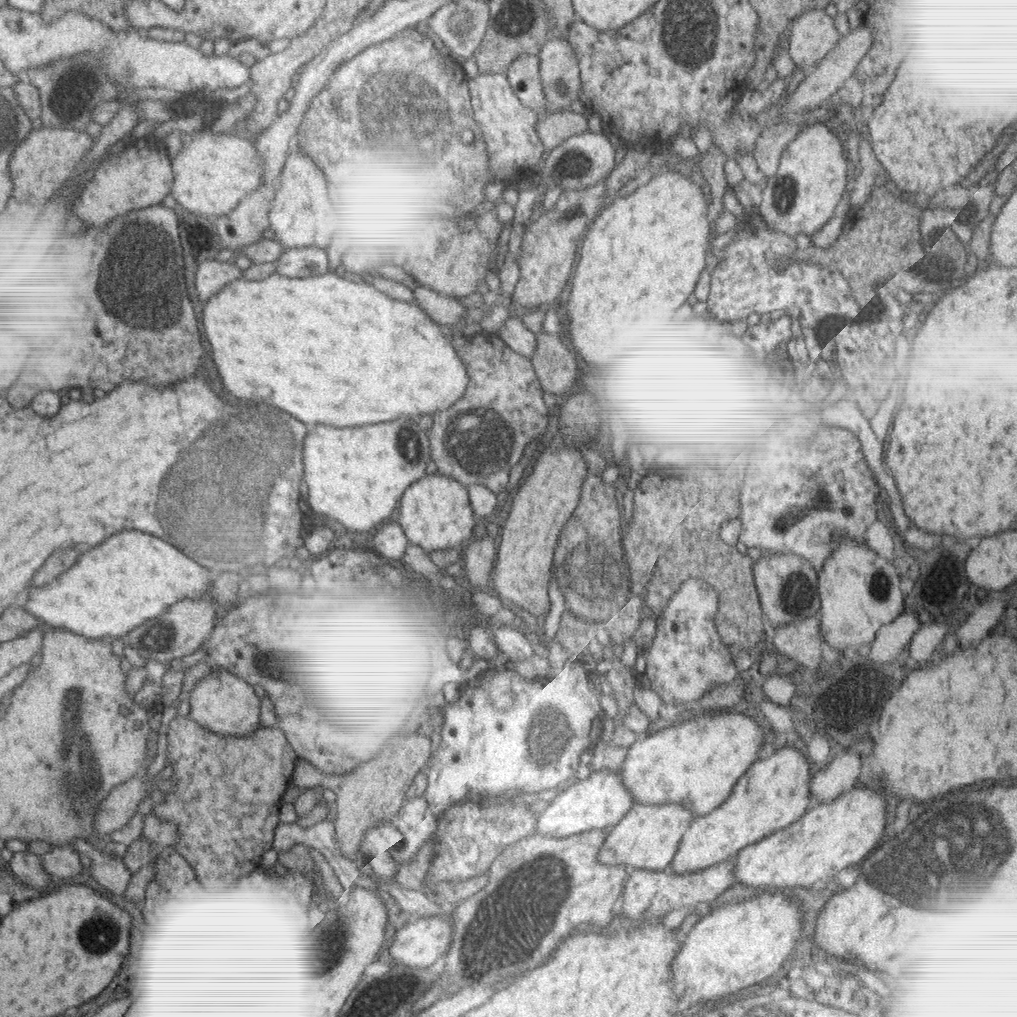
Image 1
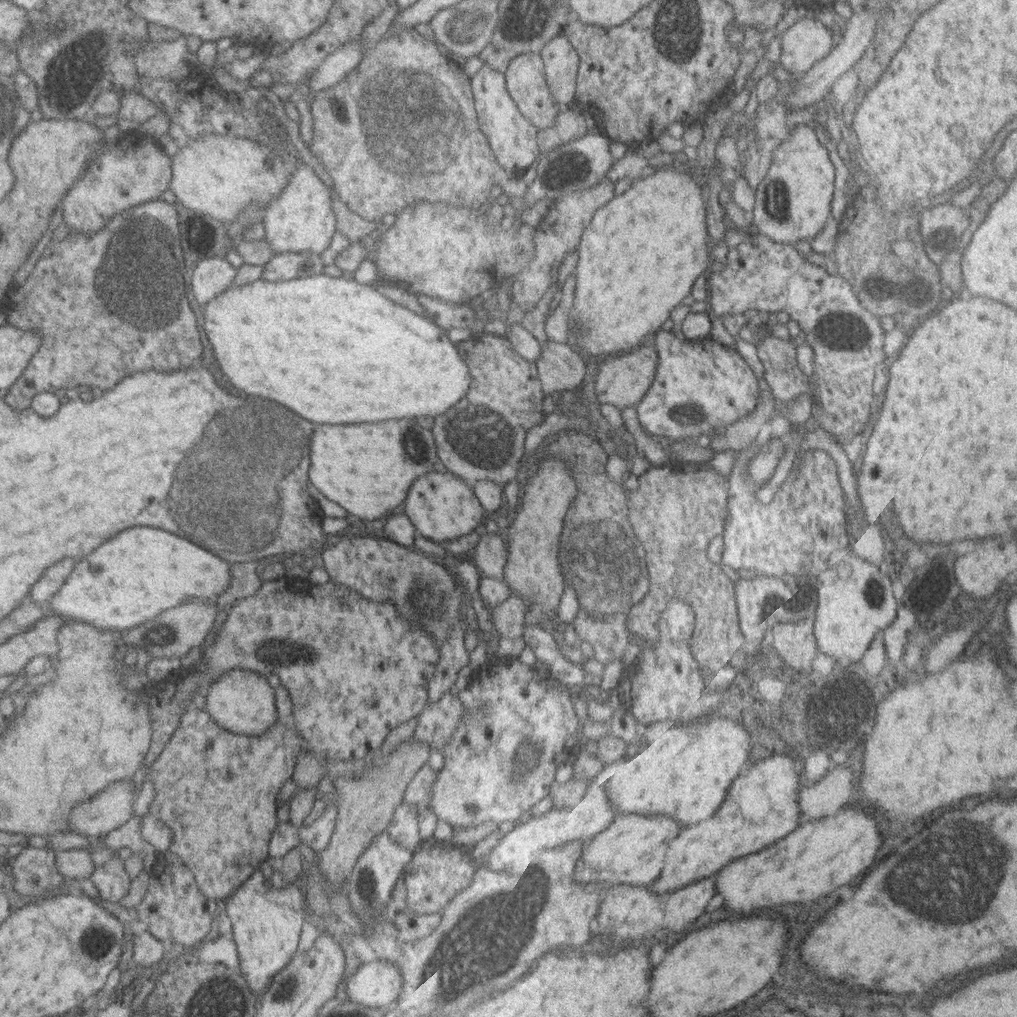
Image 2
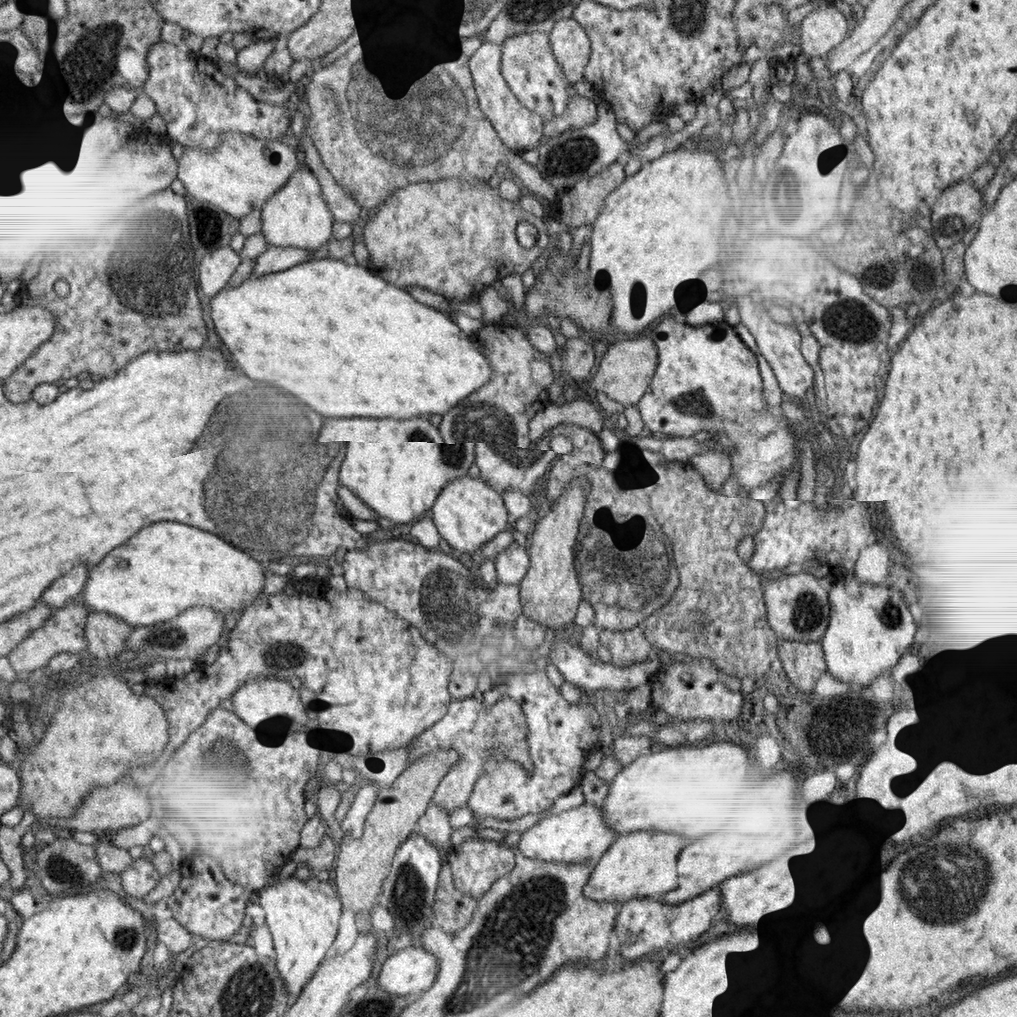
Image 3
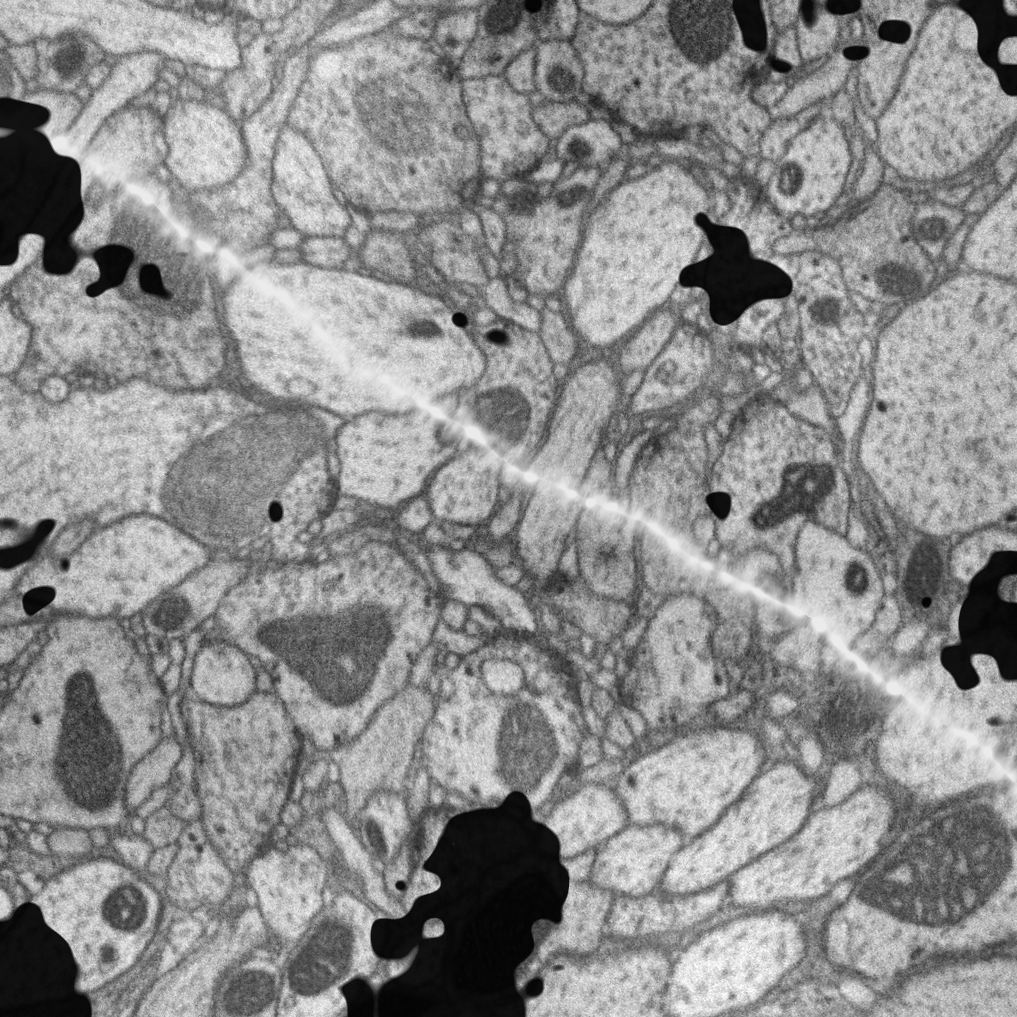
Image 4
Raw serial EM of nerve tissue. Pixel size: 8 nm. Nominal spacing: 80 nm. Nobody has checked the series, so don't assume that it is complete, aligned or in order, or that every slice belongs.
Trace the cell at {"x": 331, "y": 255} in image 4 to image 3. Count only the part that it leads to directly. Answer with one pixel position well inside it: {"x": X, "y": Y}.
{"x": 277, "y": 259}

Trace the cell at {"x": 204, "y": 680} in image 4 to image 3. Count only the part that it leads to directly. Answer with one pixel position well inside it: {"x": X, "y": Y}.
{"x": 271, "y": 706}

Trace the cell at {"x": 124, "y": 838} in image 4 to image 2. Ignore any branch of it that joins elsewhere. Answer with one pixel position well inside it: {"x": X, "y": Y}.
{"x": 113, "y": 881}

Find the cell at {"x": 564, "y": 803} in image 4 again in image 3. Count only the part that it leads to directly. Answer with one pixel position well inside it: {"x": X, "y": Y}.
{"x": 580, "y": 836}

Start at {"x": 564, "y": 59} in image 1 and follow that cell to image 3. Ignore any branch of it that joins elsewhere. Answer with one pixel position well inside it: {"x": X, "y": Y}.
{"x": 571, "y": 44}

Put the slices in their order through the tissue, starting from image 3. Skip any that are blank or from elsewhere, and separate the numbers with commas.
3, 2, 1, 4

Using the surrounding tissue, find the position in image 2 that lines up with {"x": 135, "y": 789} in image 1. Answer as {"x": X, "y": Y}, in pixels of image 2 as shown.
{"x": 139, "y": 785}

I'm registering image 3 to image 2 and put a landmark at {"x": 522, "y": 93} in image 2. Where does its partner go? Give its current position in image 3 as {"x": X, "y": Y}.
{"x": 522, "y": 76}

